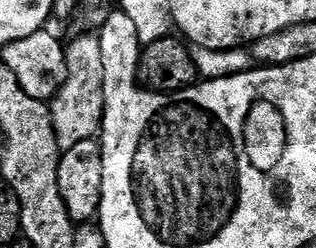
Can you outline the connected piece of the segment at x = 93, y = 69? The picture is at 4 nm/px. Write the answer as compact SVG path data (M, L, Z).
M81 35L73 44L65 47L67 77L59 93L51 101L53 128L57 144L62 151L79 145L79 141L97 139L101 130L101 118L105 108L103 93L103 53L99 53L97 35Z

